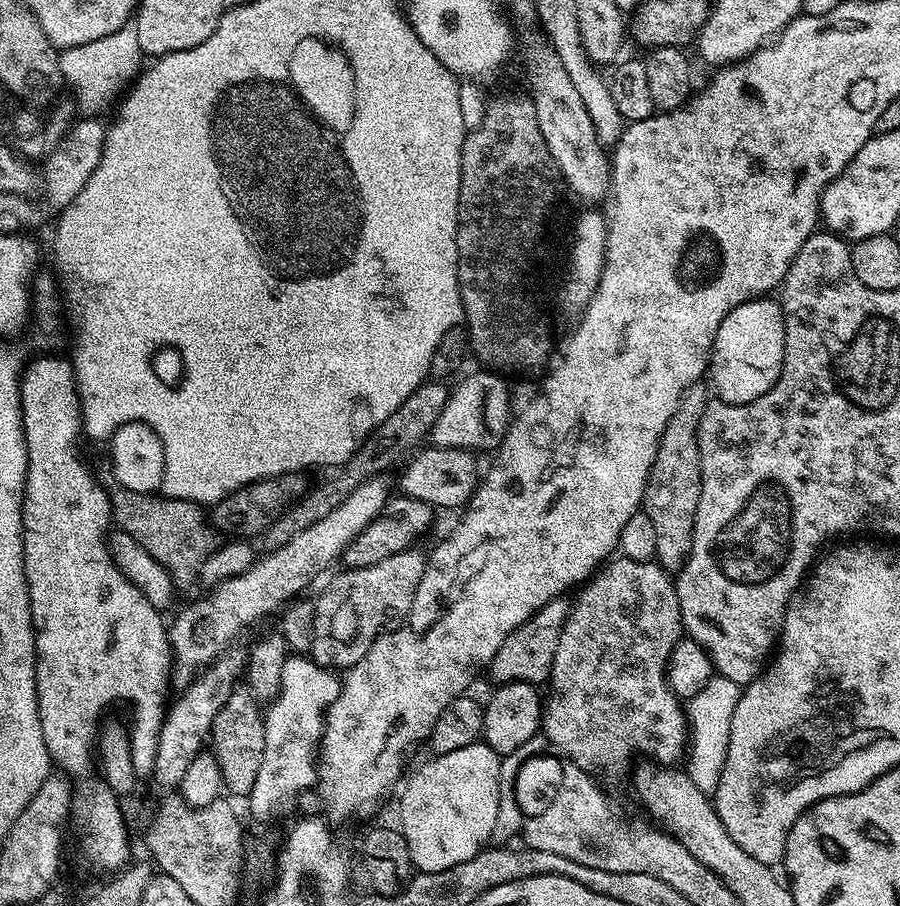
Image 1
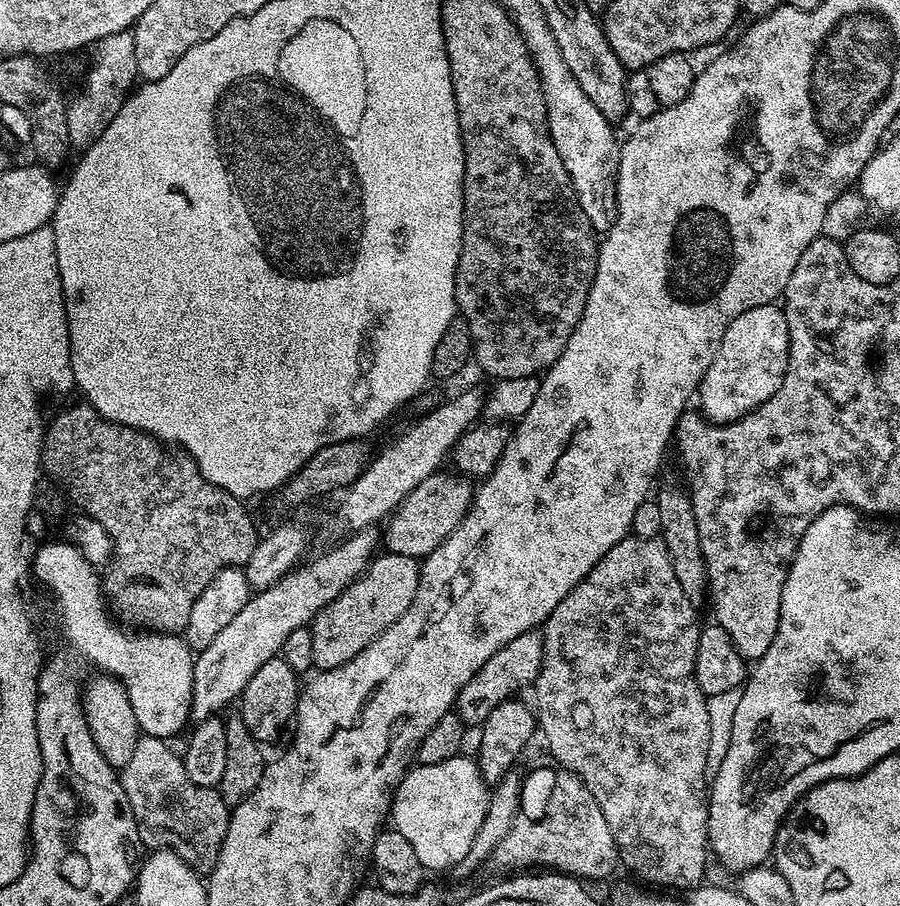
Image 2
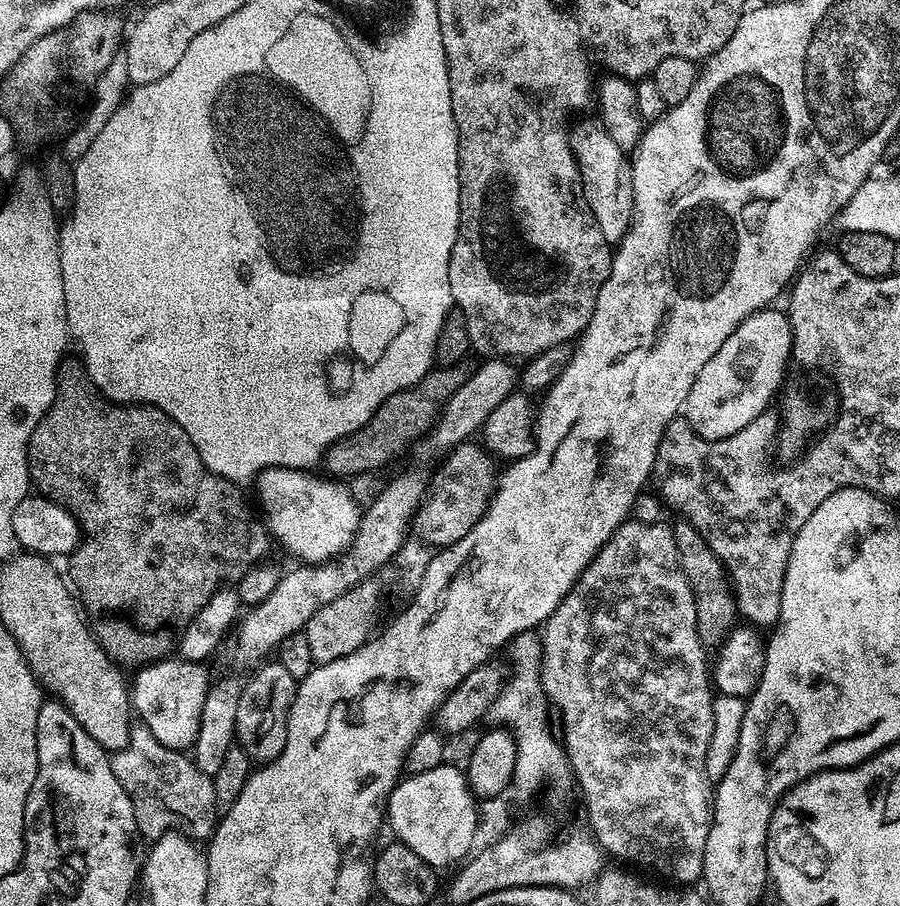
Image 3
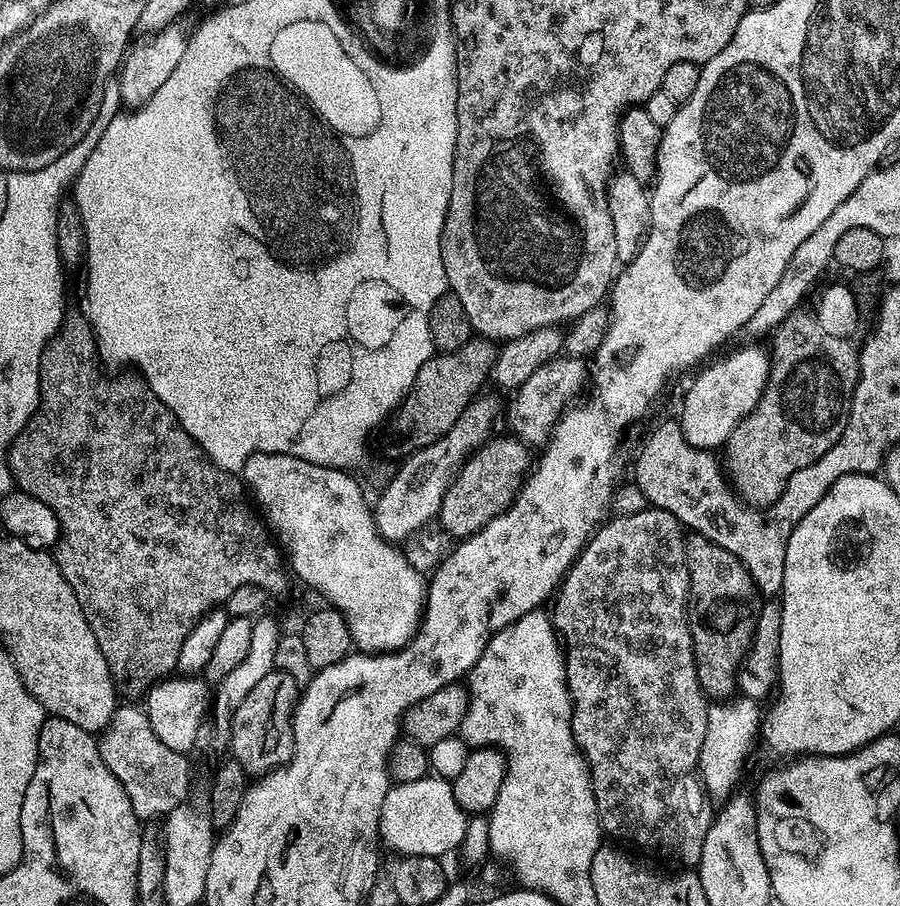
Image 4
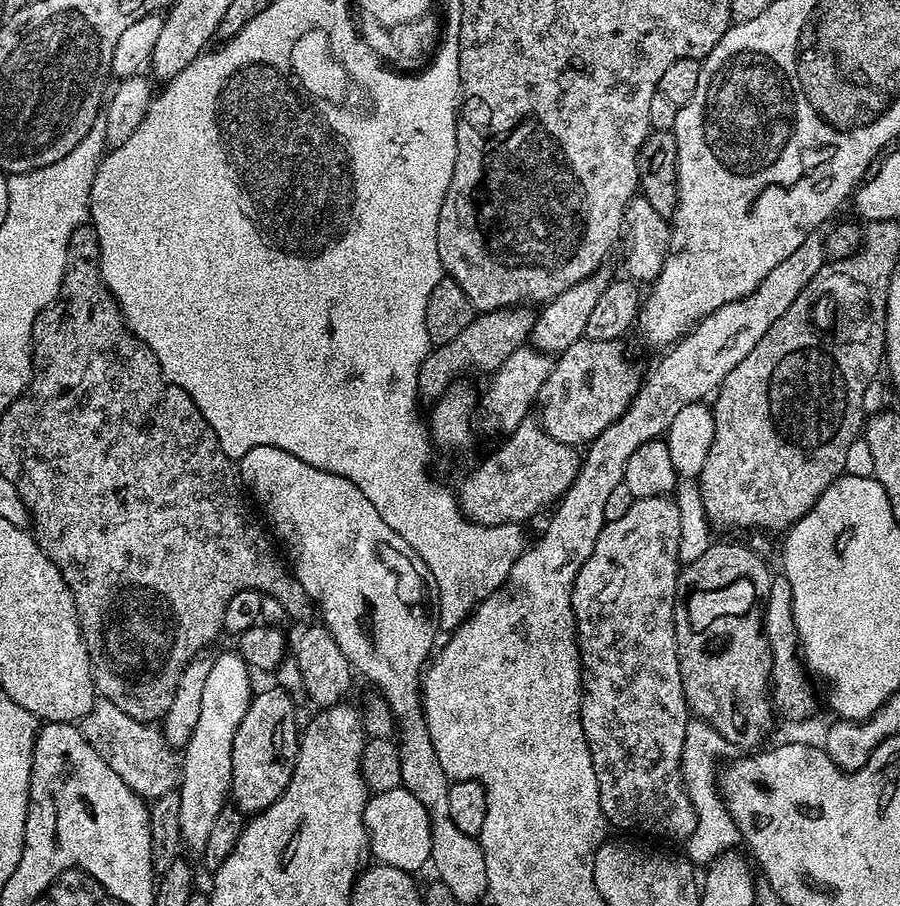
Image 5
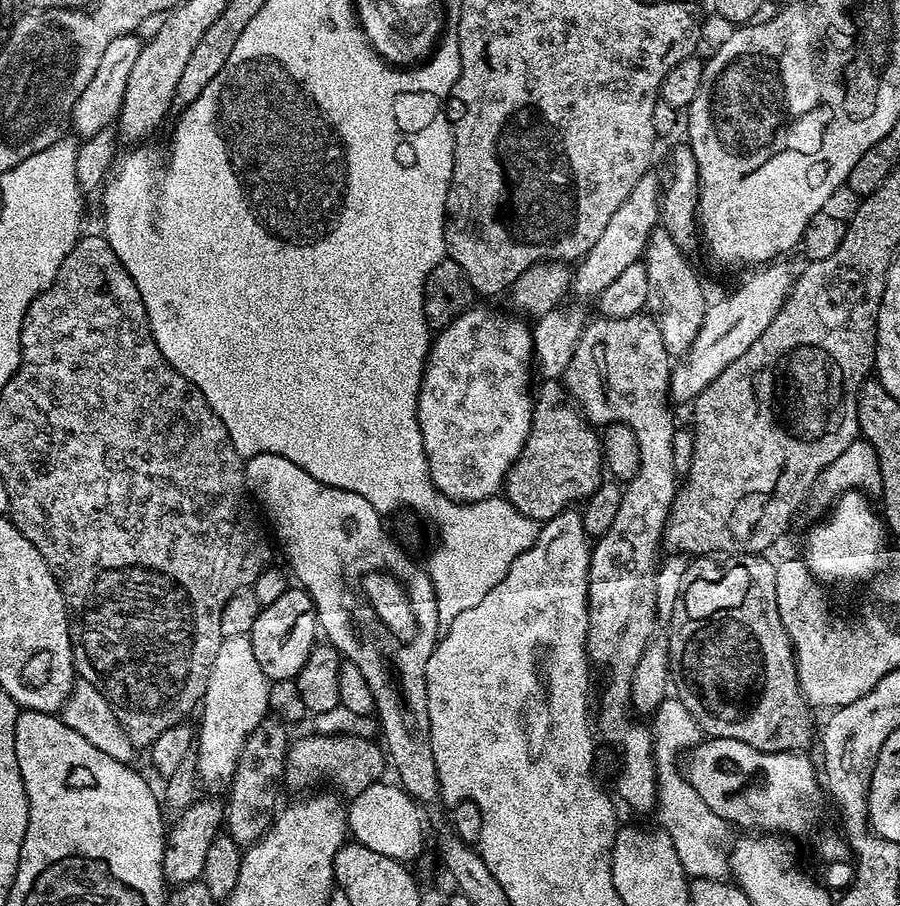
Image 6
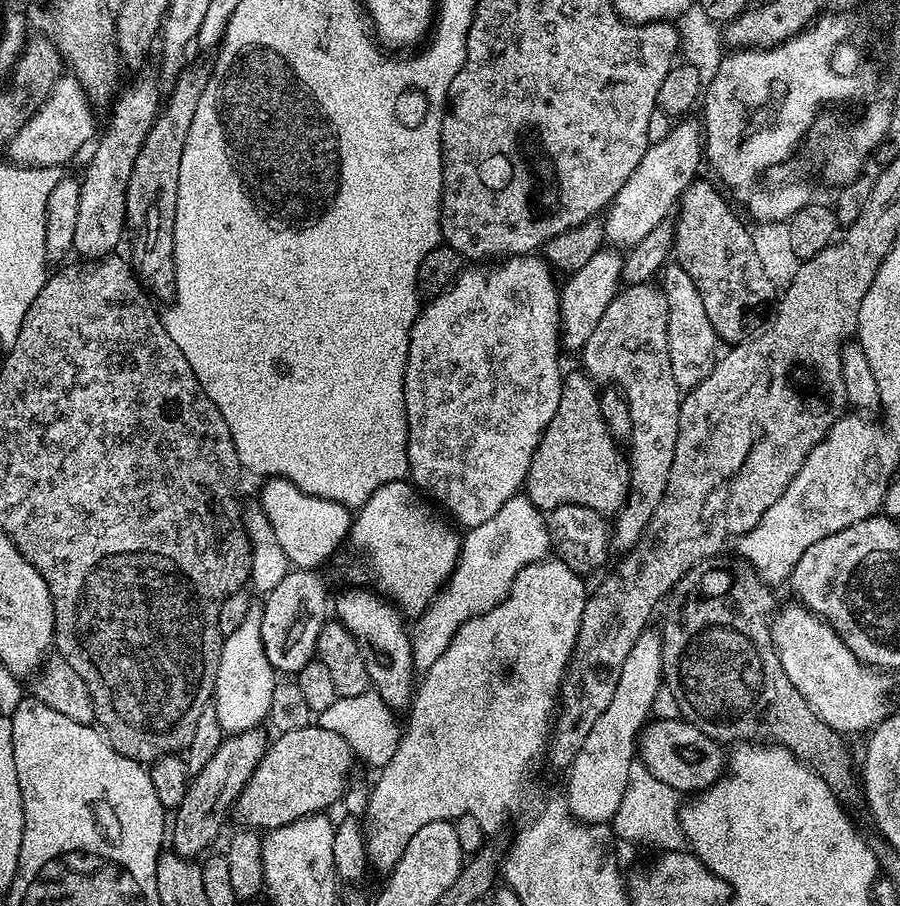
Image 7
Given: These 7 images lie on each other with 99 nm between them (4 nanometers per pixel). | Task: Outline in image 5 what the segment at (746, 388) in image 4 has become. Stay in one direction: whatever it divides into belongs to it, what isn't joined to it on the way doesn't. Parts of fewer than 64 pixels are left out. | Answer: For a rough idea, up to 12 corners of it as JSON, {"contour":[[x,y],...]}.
{"contour":[[707,403],[691,404],[670,422],[666,451],[681,481],[678,558],[706,554],[713,525],[700,479],[714,418]]}

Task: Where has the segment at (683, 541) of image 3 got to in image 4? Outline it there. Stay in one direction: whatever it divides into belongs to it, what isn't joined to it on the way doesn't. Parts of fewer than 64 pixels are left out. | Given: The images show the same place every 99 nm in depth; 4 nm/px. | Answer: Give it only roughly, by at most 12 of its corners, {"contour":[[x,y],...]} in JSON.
{"contour":[[689,535],[688,629],[700,688],[728,698],[762,593],[705,536]]}

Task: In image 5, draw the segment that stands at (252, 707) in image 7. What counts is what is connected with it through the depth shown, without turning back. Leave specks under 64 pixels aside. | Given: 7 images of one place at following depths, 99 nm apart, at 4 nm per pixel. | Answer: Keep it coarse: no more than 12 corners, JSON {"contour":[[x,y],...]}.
{"contour":[[219,653],[178,768],[183,847],[203,853],[232,790],[249,664]]}

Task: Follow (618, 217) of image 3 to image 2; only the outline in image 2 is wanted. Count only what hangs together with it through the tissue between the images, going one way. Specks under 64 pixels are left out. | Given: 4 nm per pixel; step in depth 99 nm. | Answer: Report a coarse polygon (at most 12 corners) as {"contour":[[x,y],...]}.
{"contour":[[535,7],[520,35],[540,73],[548,133],[576,203],[616,221],[621,145],[582,94]]}

